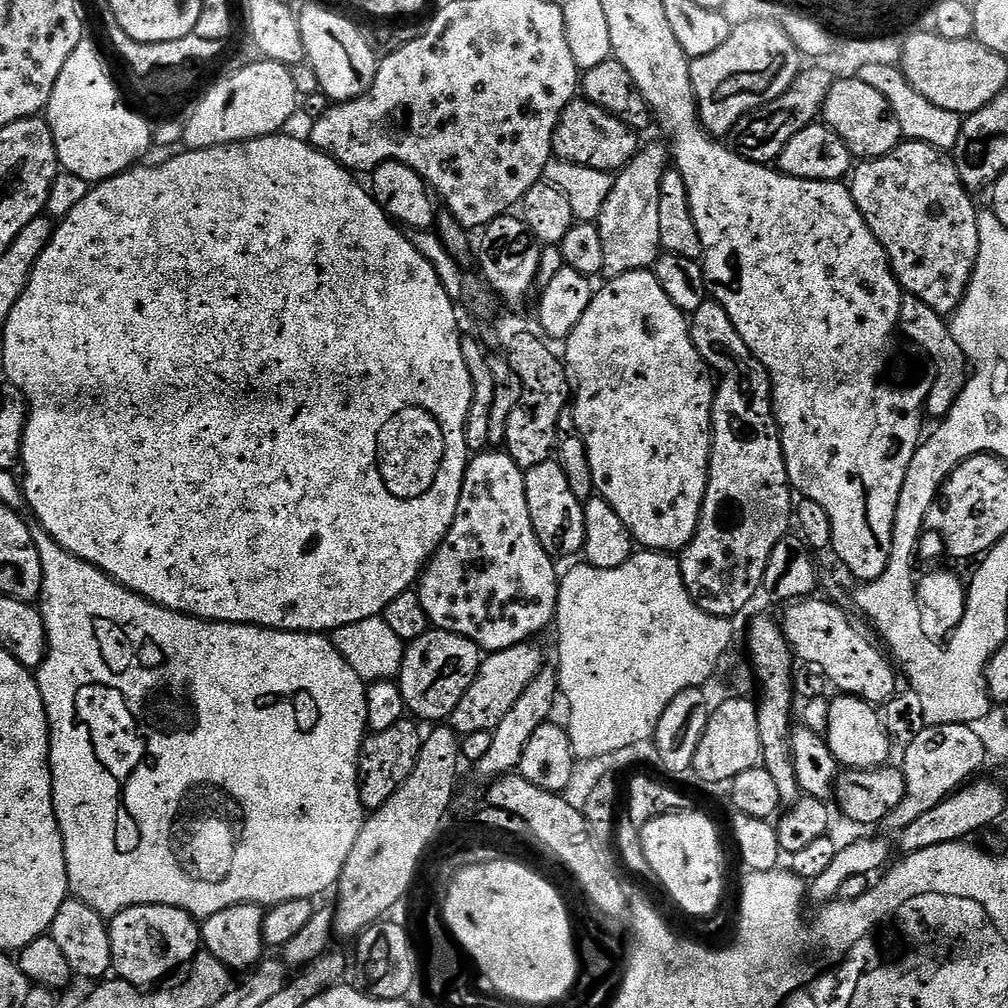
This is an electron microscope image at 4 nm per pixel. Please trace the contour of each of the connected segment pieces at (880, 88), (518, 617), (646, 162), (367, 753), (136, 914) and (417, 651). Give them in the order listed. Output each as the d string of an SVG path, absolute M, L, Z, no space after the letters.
M868 63L860 64L856 78L866 82L876 92L881 92L889 104L892 114L898 118L901 135L908 140L926 141L928 144L939 145L942 142L957 143L963 128L963 115L957 111L936 107L921 92L917 91L904 76L903 71L892 64Z
M484 450L479 453L480 456L469 463L464 472L464 493L460 496L460 510L452 528L448 532L442 545L443 551L448 551L444 557L439 557L440 564L444 567L444 580L448 583L448 592L452 595L452 600L456 603L456 612L464 620L481 620L490 631L496 636L504 639L505 645L523 644L536 638L536 635L551 622L555 621L558 616L558 605L561 603L560 580L558 572L556 576L556 564L551 560L552 556L544 549L545 541L536 530L536 523L532 521L532 511L528 505L528 495L526 494L526 482L524 481L525 471L517 464L515 457L507 451L492 452L493 450Z
M652 144L649 148L641 147L619 169L611 191L605 195L604 210L598 217L598 227L600 237L604 239L604 272L609 277L621 276L623 272L651 269L662 255L660 183L670 164L669 149L665 145L664 148L660 144Z
M405 718L381 732L372 732L364 741L360 758L360 797L365 809L375 810L385 804L397 790L410 778L415 770L426 735L421 721L416 718Z
M143 904L115 913L110 928L119 959L121 956L126 963L133 964L146 979L160 982L187 964L201 947L200 928L196 922L197 917L183 907Z
M429 630L407 645L404 663L400 666L398 683L407 711L421 721L444 722L453 715L462 702L466 690L480 672L482 655L480 648L468 636L460 632L435 632Z

